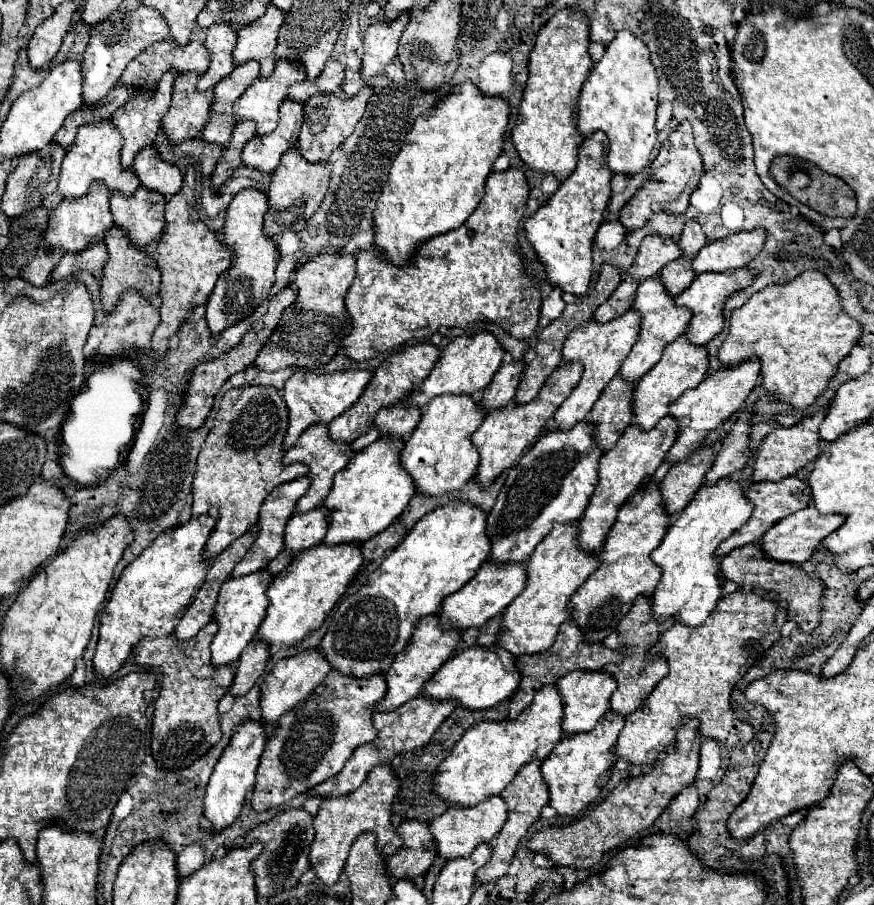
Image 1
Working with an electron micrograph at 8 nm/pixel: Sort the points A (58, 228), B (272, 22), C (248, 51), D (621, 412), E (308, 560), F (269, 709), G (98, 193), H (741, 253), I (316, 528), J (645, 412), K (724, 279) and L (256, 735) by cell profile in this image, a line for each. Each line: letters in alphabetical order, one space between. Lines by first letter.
A G
B C
D
E
F
H
I
J
K
L

